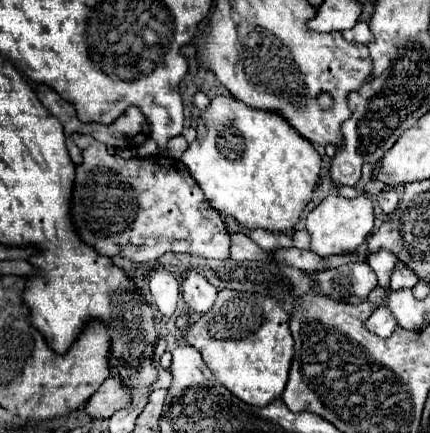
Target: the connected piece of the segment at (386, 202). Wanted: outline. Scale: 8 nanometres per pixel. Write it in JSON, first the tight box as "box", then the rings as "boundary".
{"box":[377,189,399,215],"boundary":[[[385,189],[377,195],[377,203],[383,209],[383,213],[387,213],[387,215],[397,207],[397,201],[399,201],[399,197],[397,197],[395,189]]]}

